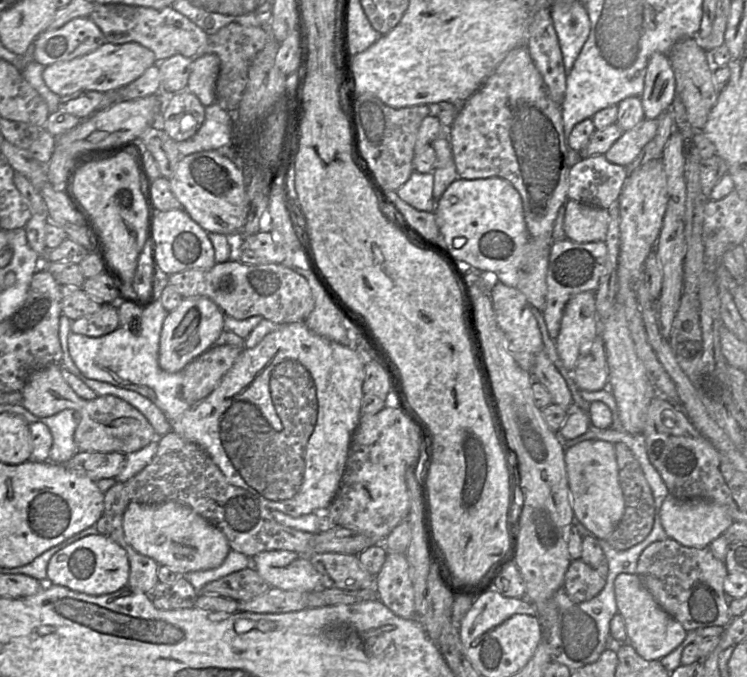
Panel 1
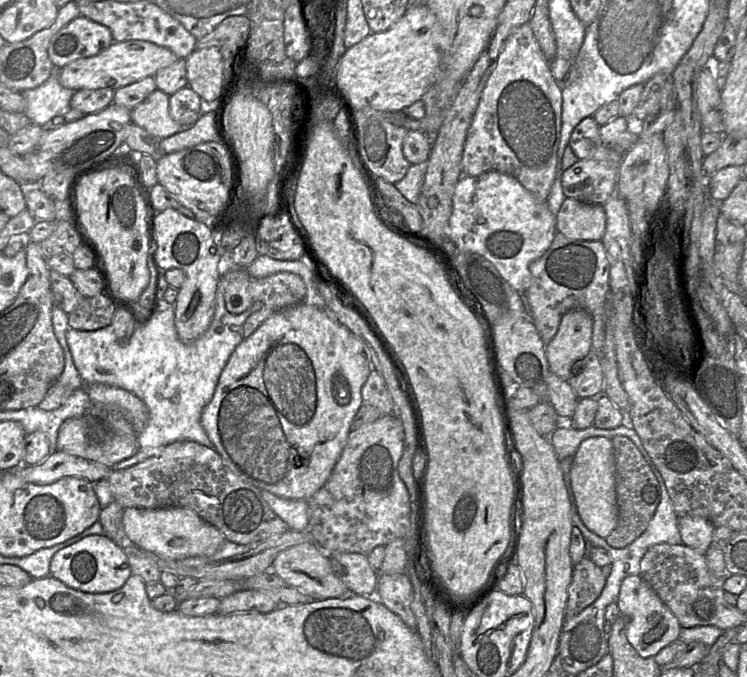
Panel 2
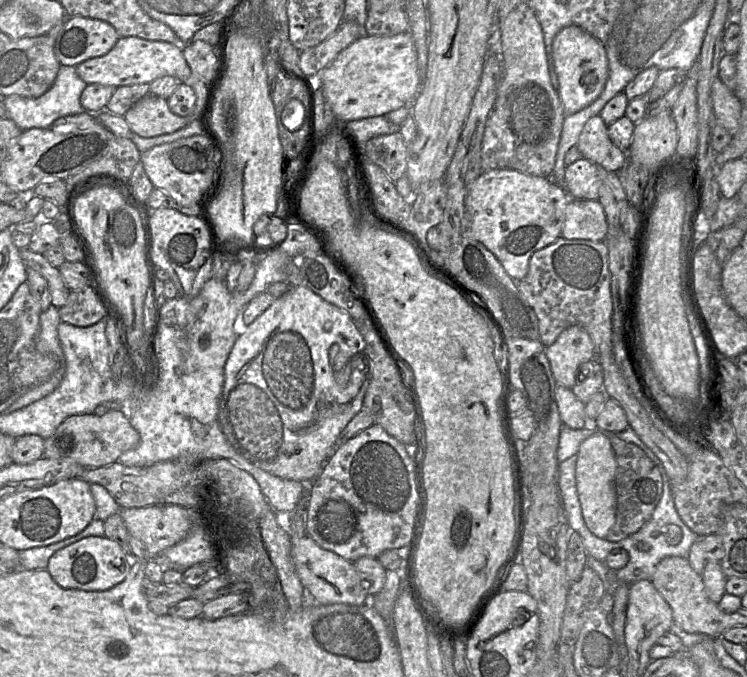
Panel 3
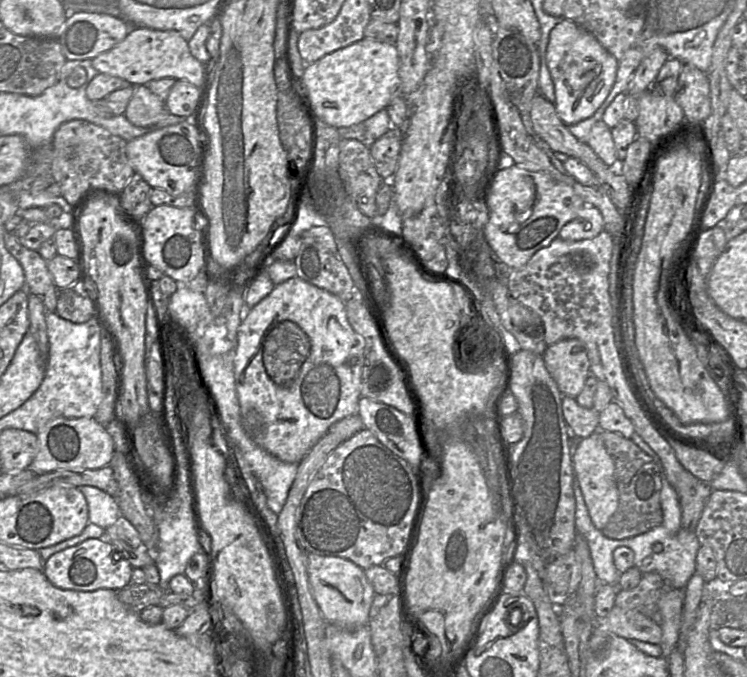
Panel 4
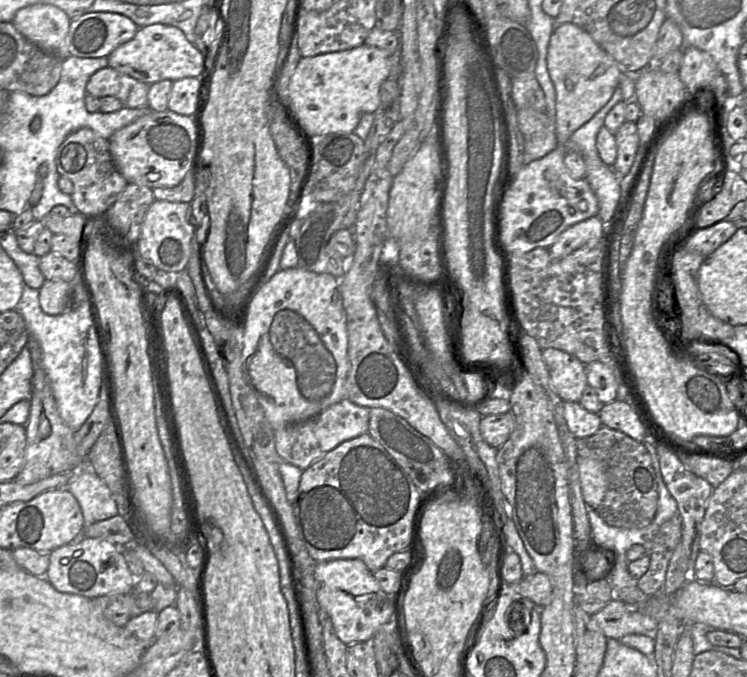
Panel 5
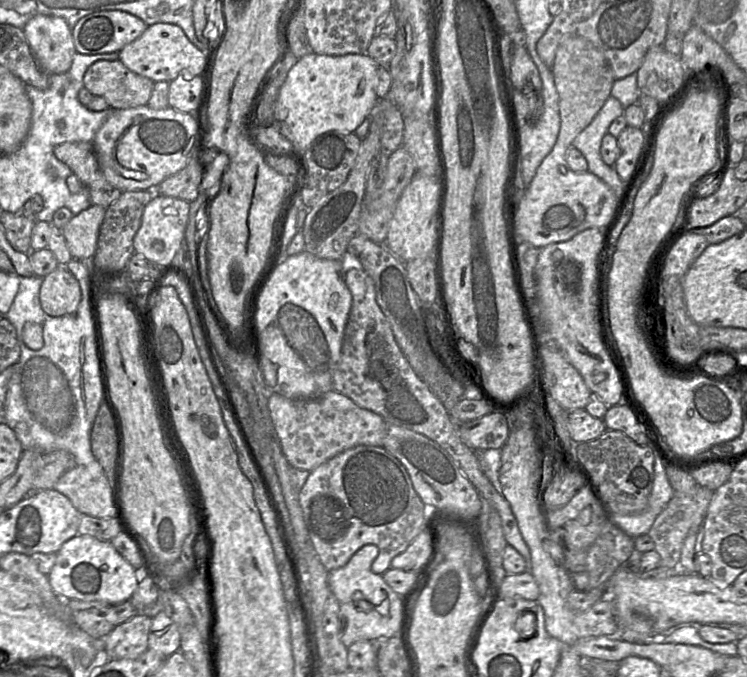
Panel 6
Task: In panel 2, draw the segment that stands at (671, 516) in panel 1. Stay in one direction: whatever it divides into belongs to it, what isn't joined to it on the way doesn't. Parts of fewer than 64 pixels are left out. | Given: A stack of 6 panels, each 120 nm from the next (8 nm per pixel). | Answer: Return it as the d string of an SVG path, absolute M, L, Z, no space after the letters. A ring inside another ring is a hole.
M679 516L678 529L682 544L705 556L712 544L715 526L699 516Z

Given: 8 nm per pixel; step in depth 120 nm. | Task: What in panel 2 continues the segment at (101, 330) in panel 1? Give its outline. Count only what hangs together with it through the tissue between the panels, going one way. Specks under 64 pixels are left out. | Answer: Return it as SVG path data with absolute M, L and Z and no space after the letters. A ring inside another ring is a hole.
M102 293L84 297L78 307L68 314L68 326L75 330L94 331L111 324L116 309Z

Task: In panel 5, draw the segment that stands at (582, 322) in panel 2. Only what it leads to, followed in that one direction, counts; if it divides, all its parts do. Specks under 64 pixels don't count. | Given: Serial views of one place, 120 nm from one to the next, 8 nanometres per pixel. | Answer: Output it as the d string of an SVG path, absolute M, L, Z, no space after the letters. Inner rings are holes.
M555 348L542 350L554 392L565 402L579 402L588 385L585 364L577 357Z

